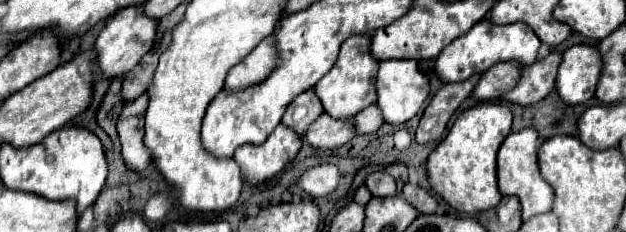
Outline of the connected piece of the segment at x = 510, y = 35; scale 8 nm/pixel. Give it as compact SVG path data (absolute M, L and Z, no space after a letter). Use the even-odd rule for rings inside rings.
M480 20L480 24L474 24L468 34L456 38L448 44L448 48L444 48L444 52L440 52L434 70L442 82L462 82L472 74L486 72L498 62L518 62L520 66L530 66L536 62L536 50L540 44L538 36L526 24L494 26L488 24L488 20Z

